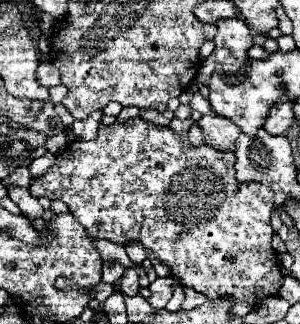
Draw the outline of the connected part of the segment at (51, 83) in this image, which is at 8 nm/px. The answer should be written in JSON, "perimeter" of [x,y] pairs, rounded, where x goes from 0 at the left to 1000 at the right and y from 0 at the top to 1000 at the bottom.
{"perimeter":[[[147,188],[147,194],[133,194],[133,207],[120,219],[120,244],[127,244],[127,256],[140,256],[140,269],[167,275],[200,256],[200,225],[167,188]]]}

